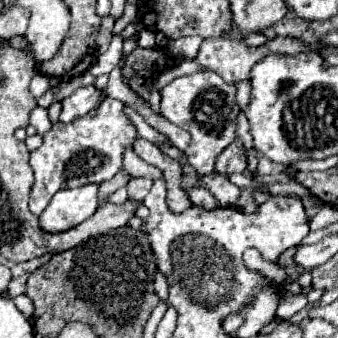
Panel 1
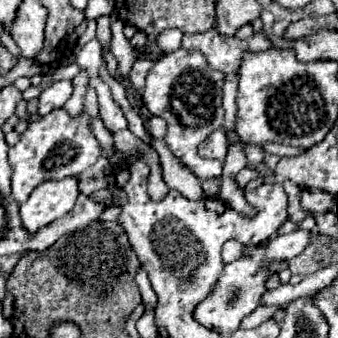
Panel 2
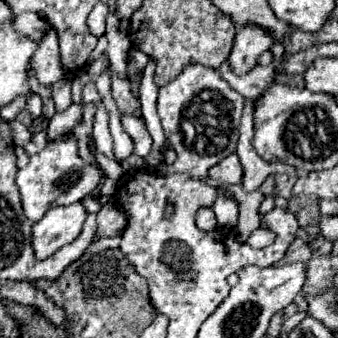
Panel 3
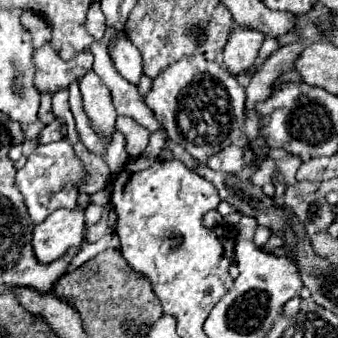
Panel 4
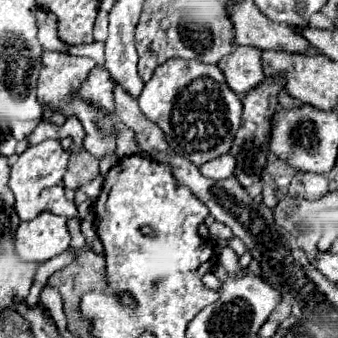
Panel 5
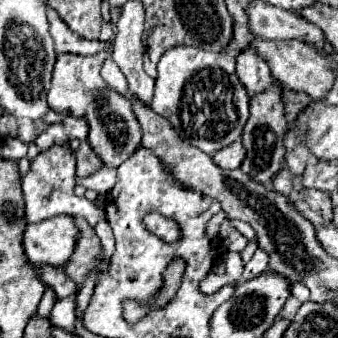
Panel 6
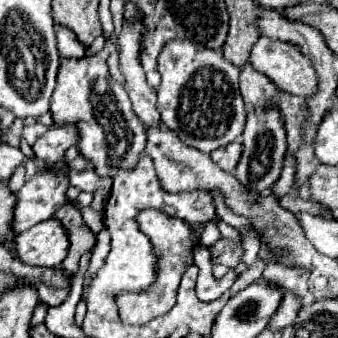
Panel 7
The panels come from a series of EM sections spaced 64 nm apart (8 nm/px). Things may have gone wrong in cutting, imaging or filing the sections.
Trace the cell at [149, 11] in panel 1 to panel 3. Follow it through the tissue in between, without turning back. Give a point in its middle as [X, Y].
[178, 24]

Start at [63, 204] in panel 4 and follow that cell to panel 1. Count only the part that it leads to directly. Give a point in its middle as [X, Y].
[91, 150]

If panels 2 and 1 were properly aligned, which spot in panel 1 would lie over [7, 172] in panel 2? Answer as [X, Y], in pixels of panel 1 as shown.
[25, 182]

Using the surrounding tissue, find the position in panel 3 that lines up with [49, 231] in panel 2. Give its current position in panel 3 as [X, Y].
[59, 251]

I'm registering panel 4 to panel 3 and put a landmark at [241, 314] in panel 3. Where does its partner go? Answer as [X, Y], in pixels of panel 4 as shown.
[247, 304]

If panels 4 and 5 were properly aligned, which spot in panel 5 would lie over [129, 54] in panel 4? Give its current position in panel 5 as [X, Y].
[129, 56]

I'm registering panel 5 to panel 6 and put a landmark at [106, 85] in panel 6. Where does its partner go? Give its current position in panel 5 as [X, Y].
[97, 90]

